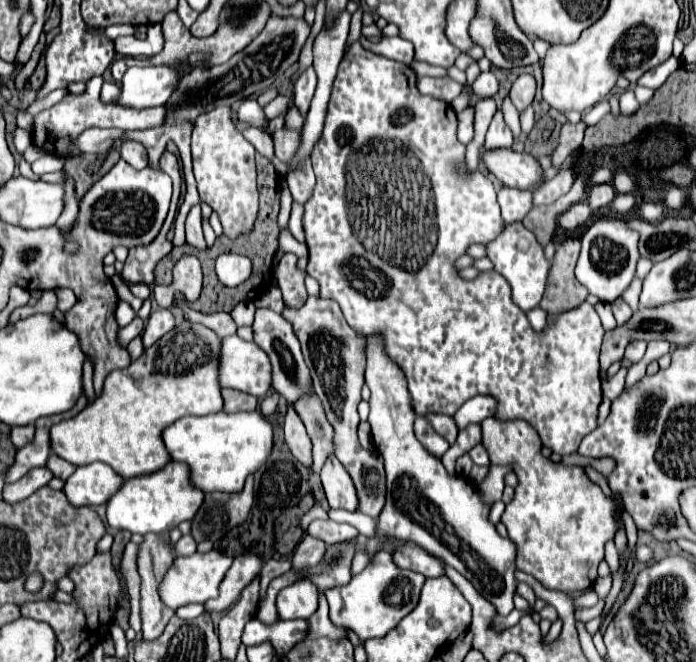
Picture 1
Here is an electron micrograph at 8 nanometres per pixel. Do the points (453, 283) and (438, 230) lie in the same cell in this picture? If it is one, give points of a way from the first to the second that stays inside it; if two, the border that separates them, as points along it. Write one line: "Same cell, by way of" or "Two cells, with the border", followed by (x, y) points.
Same cell, by way of (442, 243)

